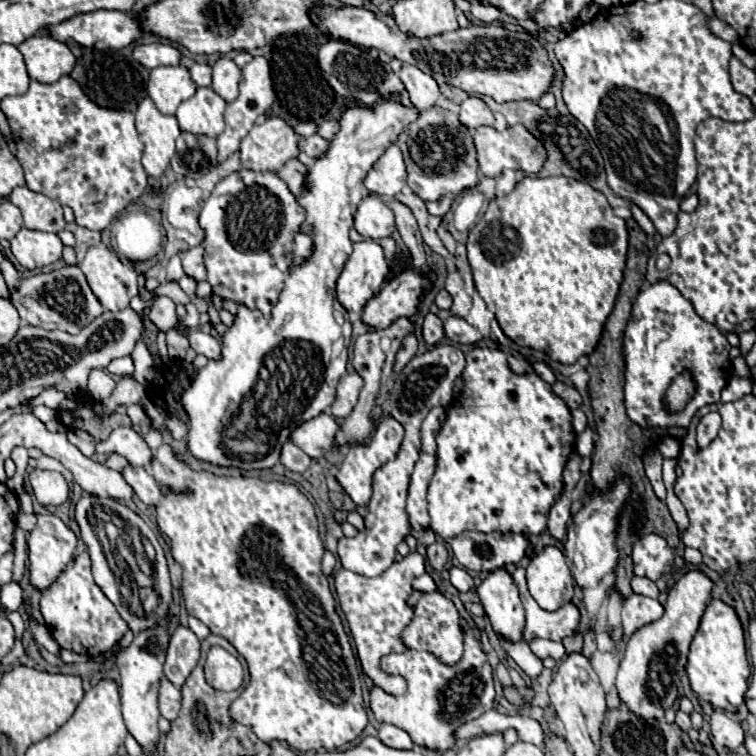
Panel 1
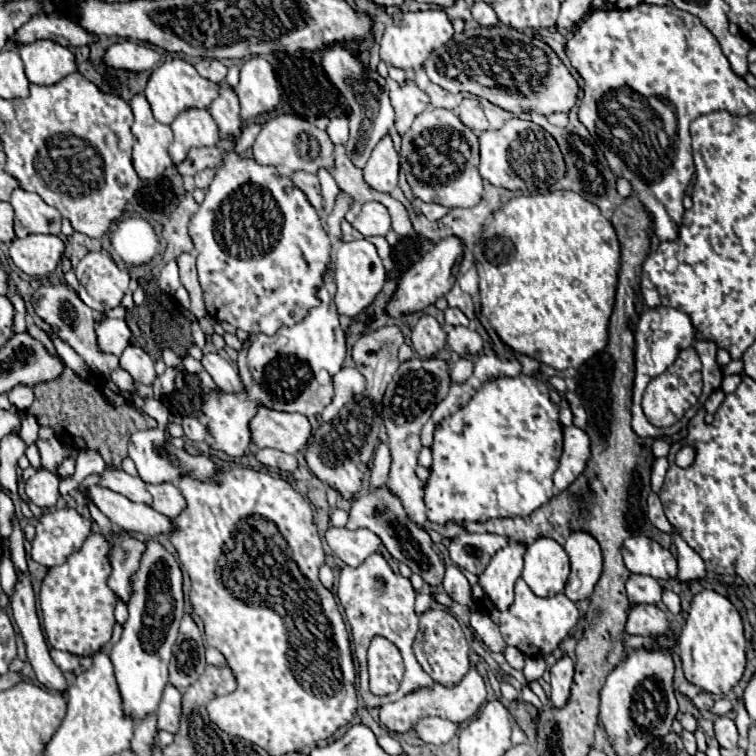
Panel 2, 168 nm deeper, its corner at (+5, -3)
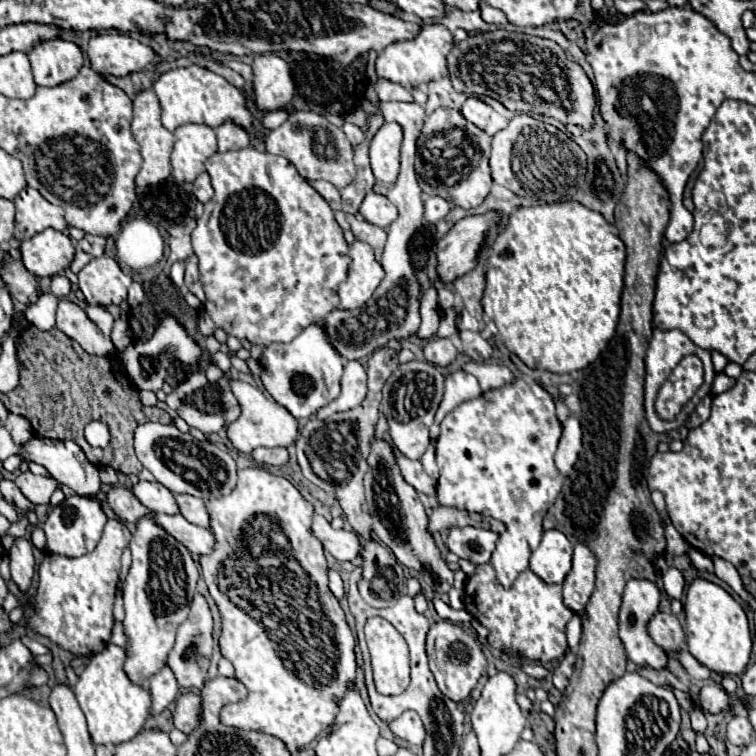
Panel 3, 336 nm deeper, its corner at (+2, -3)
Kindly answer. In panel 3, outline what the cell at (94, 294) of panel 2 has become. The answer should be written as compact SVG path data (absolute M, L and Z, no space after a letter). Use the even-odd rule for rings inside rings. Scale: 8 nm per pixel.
M100 256L88 262L78 274L78 286L90 304L120 304L126 300L132 278L124 274L118 262L110 256Z

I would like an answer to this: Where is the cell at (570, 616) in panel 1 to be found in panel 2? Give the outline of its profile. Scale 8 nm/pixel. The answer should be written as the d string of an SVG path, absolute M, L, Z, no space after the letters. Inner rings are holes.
M521 578L515 583L515 602L509 608L509 612L499 612L497 608L491 606L485 596L481 602L483 606L488 606L486 612L488 613L489 609L489 616L499 626L505 642L509 646L519 648L527 656L551 654L561 644L561 640L575 628L579 620L577 606L565 594L557 594L553 598L539 598L529 590L529 586Z

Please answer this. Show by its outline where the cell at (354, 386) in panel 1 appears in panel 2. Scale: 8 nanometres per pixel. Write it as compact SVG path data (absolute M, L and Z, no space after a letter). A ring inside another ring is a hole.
M341 368L339 374L333 376L333 384L335 384L335 398L333 402L323 410L321 418L325 422L331 422L335 418L335 414L359 392L363 392L365 388L365 378L355 370L355 368Z

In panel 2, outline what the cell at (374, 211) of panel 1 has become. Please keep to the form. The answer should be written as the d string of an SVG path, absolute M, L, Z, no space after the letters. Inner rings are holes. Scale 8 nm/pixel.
M367 202L351 226L363 236L385 236L391 230L391 216L383 204Z

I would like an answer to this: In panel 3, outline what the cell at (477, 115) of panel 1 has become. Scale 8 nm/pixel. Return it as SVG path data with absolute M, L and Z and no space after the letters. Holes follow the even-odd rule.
M470 96L464 104L462 104L462 114L468 122L476 124L478 128L484 128L488 124L488 110L490 106L486 102L482 102L476 96Z

